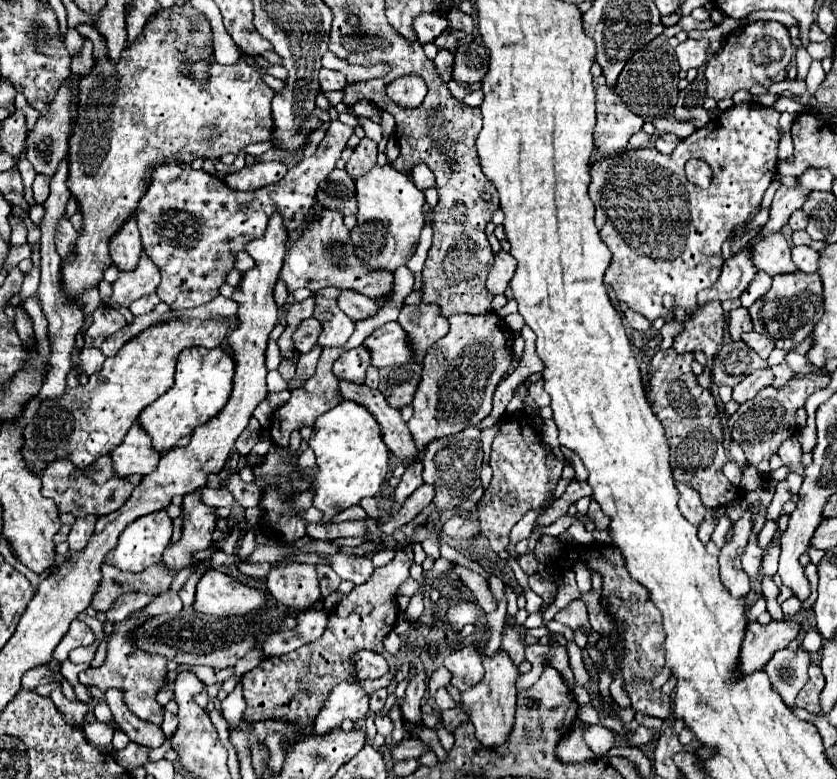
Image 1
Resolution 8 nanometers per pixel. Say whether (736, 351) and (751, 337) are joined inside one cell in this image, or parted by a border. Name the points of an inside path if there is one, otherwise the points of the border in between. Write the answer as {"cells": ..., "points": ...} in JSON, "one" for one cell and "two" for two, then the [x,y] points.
{"cells":"two","points":[[742,340],[763,361],[767,361],[775,348]]}

